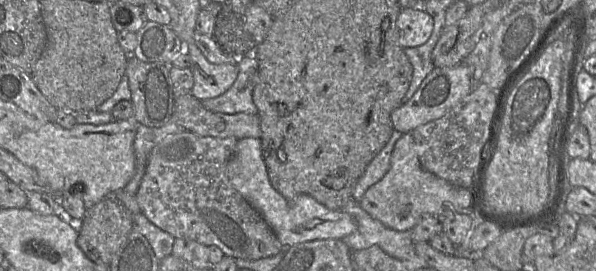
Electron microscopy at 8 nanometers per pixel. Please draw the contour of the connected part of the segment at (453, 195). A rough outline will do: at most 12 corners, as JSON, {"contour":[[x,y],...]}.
{"contour":[[412,134],[359,205],[411,231],[469,211],[473,194],[424,169]]}

